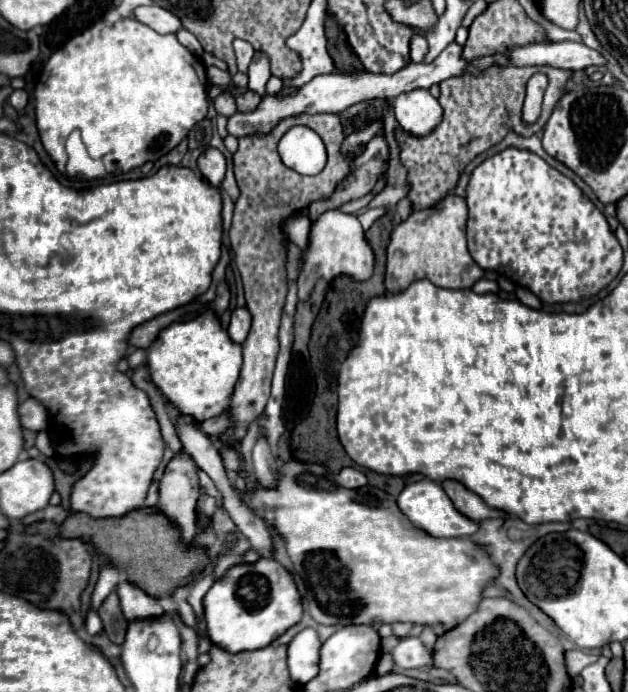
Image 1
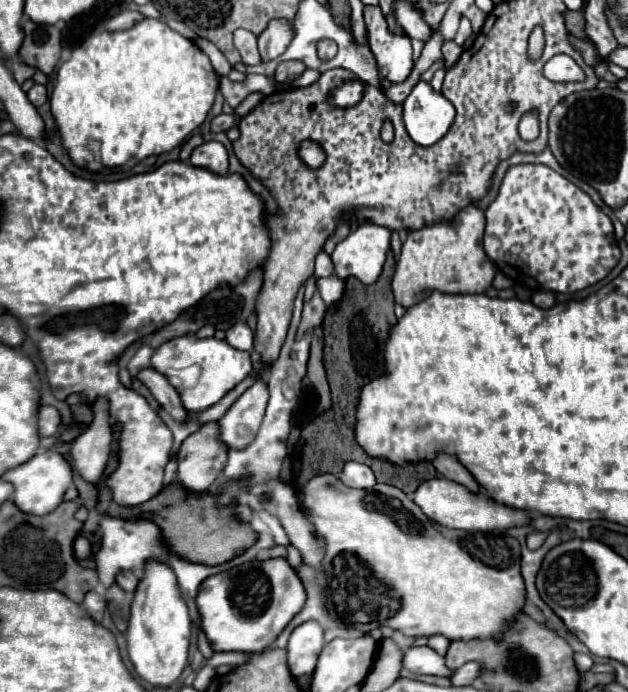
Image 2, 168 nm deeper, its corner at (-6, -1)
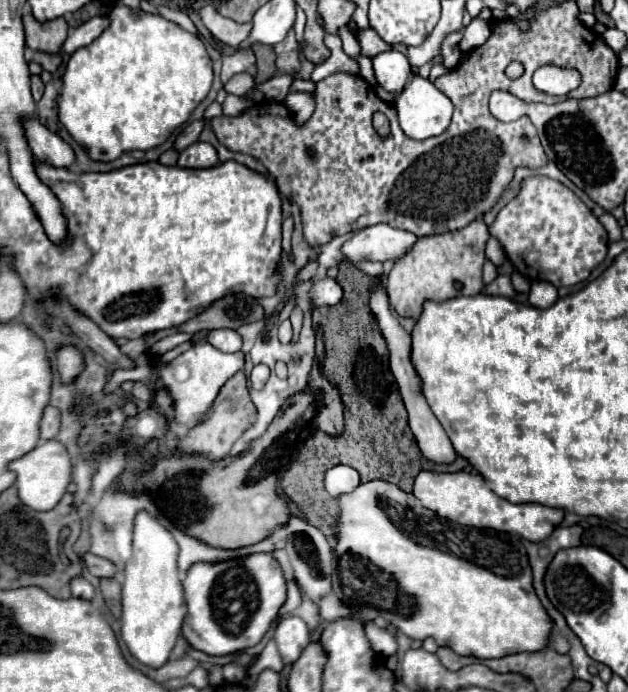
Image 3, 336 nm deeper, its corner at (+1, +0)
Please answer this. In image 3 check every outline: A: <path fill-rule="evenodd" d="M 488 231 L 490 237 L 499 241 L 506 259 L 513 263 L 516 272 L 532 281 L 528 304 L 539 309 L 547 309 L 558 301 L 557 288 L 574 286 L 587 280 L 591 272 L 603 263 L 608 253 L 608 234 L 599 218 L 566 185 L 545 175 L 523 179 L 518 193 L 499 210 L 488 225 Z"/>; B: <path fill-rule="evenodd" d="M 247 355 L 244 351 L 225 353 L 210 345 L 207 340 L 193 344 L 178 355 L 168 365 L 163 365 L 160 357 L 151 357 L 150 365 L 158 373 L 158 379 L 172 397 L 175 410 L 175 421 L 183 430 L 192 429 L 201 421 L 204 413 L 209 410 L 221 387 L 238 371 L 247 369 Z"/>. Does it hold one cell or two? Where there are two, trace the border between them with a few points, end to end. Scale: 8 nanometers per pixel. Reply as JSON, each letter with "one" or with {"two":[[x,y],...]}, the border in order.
{"A":{"two":[[532,282],[544,280],[550,282],[556,288]]},"B":"one"}

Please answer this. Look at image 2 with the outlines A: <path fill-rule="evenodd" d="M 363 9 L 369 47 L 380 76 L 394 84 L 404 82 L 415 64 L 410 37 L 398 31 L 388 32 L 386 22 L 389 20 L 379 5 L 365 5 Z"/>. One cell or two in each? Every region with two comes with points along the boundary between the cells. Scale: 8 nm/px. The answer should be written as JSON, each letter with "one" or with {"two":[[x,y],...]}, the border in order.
{"A":"one"}

